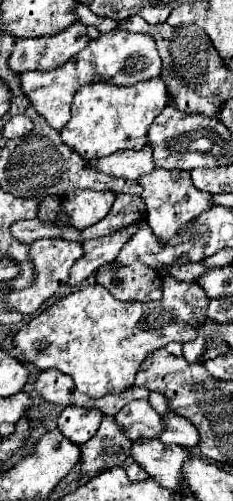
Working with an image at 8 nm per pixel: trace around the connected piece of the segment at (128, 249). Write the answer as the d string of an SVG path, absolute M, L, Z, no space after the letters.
M142 225L140 231L136 235L132 235L132 239L122 247L122 251L116 257L116 265L118 267L128 267L134 261L140 261L152 269L158 269L158 253L162 251L160 241L156 241L156 237L152 237L152 229L148 229L148 225Z

